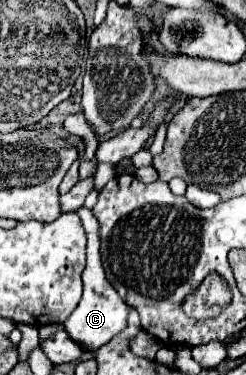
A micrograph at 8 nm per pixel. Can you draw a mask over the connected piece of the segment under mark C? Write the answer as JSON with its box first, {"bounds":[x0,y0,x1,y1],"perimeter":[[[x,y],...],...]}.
{"bounds":[64,209,132,353],"perimeter":[[[78,209],[78,217],[82,219],[82,225],[86,229],[88,235],[88,249],[86,249],[86,267],[82,273],[82,281],[84,281],[84,293],[82,299],[78,303],[78,307],[74,309],[74,313],[66,319],[64,329],[66,333],[78,341],[88,345],[86,349],[90,349],[90,353],[94,353],[98,347],[102,347],[104,343],[108,343],[114,335],[118,335],[122,329],[126,329],[128,325],[128,313],[132,311],[130,305],[126,305],[126,301],[122,301],[122,297],[118,295],[118,291],[110,285],[110,281],[106,281],[104,269],[102,269],[102,261],[100,261],[100,241],[98,241],[98,219],[94,217],[92,209]]]}

